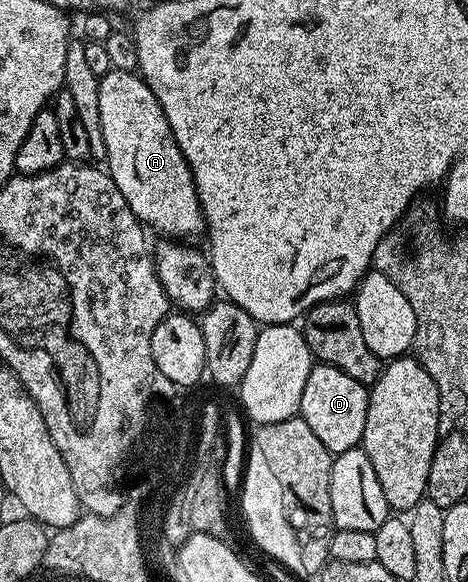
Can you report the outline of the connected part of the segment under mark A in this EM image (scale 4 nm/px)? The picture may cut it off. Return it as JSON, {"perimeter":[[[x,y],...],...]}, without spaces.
{"perimeter":[[[112,68],[99,77],[99,123],[103,127],[103,143],[107,147],[105,161],[109,178],[115,187],[119,187],[133,214],[150,230],[158,229],[166,233],[169,239],[185,239],[188,233],[202,232],[201,204],[191,167],[183,151],[179,151],[179,143],[175,143],[175,135],[169,130],[167,115],[163,115],[159,99],[155,99],[151,87],[147,87],[147,83],[136,72]]]}

